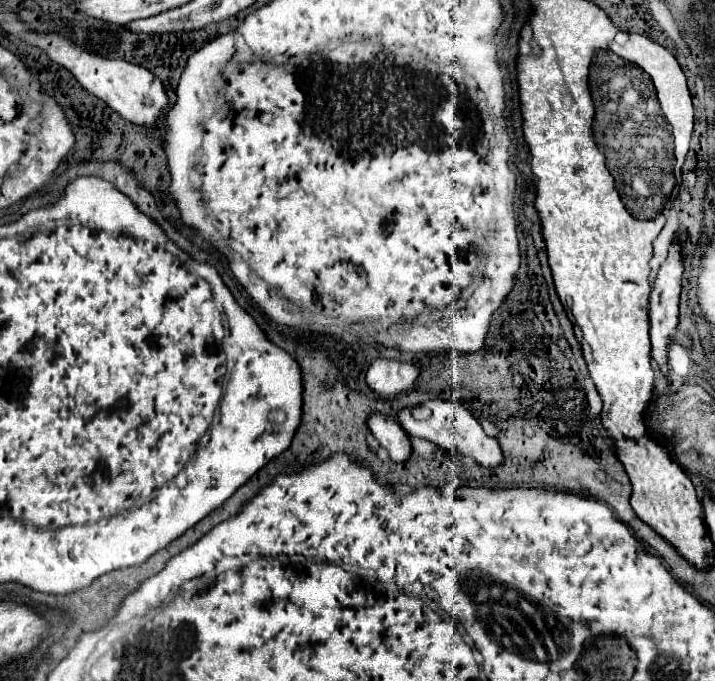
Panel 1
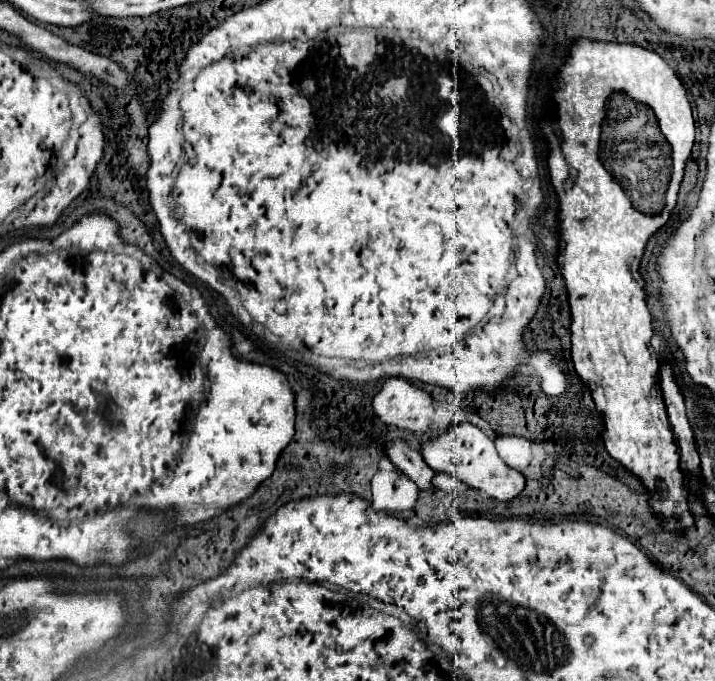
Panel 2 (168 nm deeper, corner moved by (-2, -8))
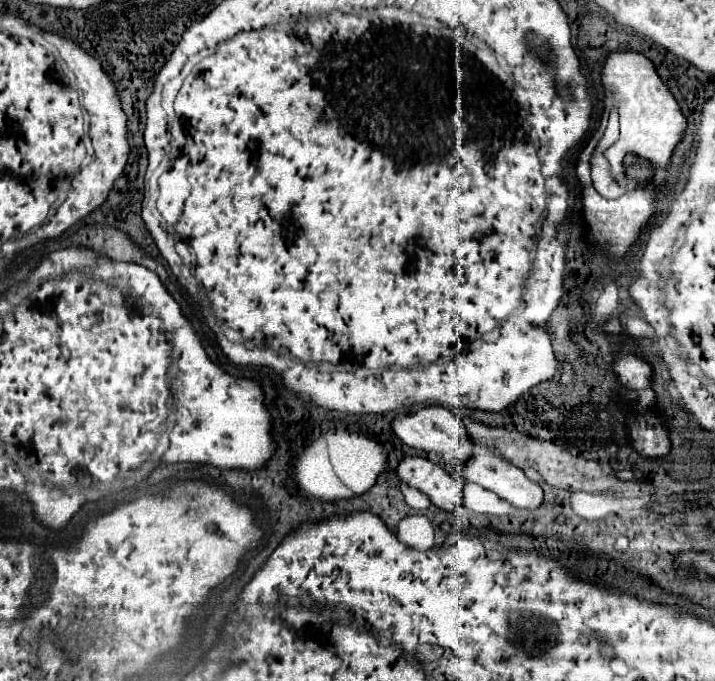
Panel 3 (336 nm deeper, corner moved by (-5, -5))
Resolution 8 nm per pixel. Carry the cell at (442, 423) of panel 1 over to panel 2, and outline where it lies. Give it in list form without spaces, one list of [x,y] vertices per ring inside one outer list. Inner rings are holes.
[[[470,423],[454,425],[454,427],[450,427],[450,431],[446,435],[442,435],[434,441],[426,441],[422,445],[422,457],[434,471],[448,473],[456,481],[462,481],[468,487],[480,489],[496,501],[514,501],[526,487],[526,477],[520,471],[508,467],[496,453],[494,441]]]

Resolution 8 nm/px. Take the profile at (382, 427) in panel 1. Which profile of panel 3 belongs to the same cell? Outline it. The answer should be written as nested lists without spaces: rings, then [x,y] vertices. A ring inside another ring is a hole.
[[[405,456],[397,466],[397,474],[409,486],[425,492],[431,504],[453,512],[463,504],[463,484],[441,466],[421,456]]]

